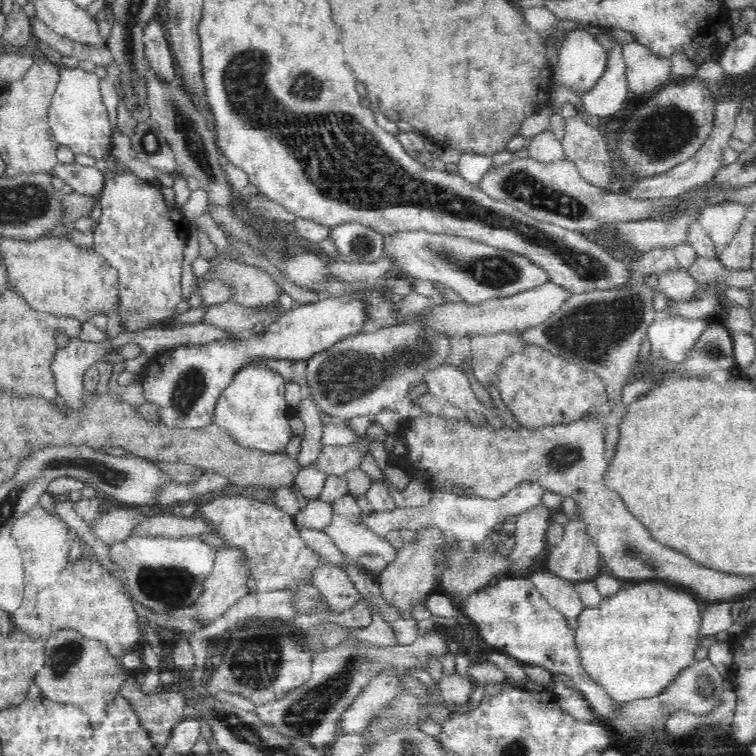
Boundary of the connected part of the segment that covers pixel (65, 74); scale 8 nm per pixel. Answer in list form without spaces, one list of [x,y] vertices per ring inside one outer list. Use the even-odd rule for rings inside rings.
[[[58,68],[60,75],[52,101],[48,106],[47,121],[56,142],[68,146],[74,154],[84,154],[95,159],[106,158],[111,144],[108,111],[102,102],[100,78],[82,68]]]

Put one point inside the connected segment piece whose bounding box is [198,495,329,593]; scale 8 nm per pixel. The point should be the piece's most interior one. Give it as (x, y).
(273, 554)

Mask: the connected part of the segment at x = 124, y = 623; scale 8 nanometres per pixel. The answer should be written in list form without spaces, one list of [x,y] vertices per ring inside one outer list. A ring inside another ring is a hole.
[[[84,553],[73,564],[66,556],[66,564],[58,578],[38,590],[34,608],[47,630],[74,630],[88,640],[108,646],[106,650],[120,659],[129,651],[138,649],[143,638],[129,597],[120,583],[104,572],[91,553]]]

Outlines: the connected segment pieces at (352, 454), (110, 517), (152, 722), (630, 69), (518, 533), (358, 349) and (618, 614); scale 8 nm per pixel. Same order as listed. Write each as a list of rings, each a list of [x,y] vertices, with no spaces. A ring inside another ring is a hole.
[[[364,440],[354,449],[346,446],[324,445],[318,460],[314,462],[314,467],[326,476],[342,477],[348,470],[359,467],[365,451],[368,451],[368,448]]]
[[[112,508],[107,513],[100,514],[90,526],[90,532],[96,540],[106,544],[112,544],[114,540],[128,538],[128,530],[134,526],[134,518],[143,518],[145,514],[138,510]]]
[[[130,676],[124,681],[119,695],[130,704],[154,748],[163,751],[173,727],[184,719],[184,696],[174,690],[145,694]]]
[[[634,41],[622,44],[622,60],[624,61],[624,72],[628,89],[632,96],[652,93],[654,90],[662,87],[662,84],[671,76],[670,61],[652,54],[646,46],[642,46]]]
[[[543,504],[517,515],[515,522],[515,545],[507,559],[510,568],[506,578],[528,578],[535,571],[536,554],[542,548],[542,536],[545,536],[546,526],[553,511]]]
[[[420,326],[380,332],[365,328],[309,358],[304,393],[316,403],[320,414],[330,416],[333,421],[376,415],[384,408],[393,408],[409,418],[413,412],[406,400],[406,390],[410,384],[421,382],[420,376],[425,371],[443,364],[449,354],[448,344],[446,337]]]
[[[644,581],[629,589],[620,589],[618,594],[609,599],[602,599],[596,608],[585,608],[580,613],[574,635],[582,668],[613,701],[624,702],[660,694],[664,686],[695,659],[700,627],[701,615],[694,596],[674,590],[664,583]]]

